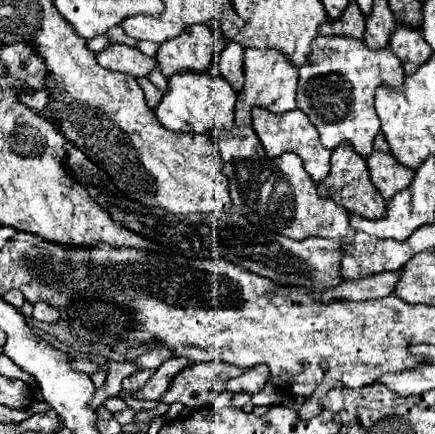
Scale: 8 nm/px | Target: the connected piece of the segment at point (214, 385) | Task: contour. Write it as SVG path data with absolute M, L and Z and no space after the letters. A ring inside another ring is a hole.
M219 360L191 364L173 378L173 384L167 388L165 396L161 396L161 402L181 402L191 410L209 406L213 404L213 398L225 390L225 382L241 372L241 368Z

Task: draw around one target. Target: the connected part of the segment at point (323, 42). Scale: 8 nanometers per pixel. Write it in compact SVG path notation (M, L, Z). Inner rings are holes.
M319 34L313 38L313 52L309 52L305 64L299 68L297 108L303 110L315 124L325 148L333 150L341 142L351 142L355 152L369 156L373 140L379 132L379 118L373 106L375 88L381 82L399 86L403 78L405 72L391 48L371 50L361 40L353 40L351 36Z

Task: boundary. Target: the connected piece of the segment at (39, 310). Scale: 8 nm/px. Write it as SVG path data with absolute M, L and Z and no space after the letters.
M37 302L33 308L35 308L33 318L39 322L57 322L59 320L59 310L49 306L47 302Z

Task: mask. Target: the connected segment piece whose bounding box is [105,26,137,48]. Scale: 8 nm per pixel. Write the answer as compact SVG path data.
M121 26L109 28L109 32L105 32L105 36L107 36L111 42L119 42L131 47L137 47L137 41L129 36L125 36L125 32L123 32Z

